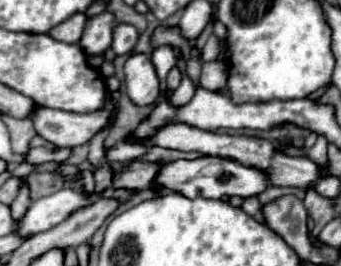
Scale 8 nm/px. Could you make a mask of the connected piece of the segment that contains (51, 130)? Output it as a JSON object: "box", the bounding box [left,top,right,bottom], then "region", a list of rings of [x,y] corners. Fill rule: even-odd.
{"box":[31,102,111,148],"region":[[[107,102],[103,110],[97,110],[93,114],[75,114],[75,112],[35,106],[31,120],[39,136],[55,144],[57,148],[65,148],[89,142],[97,130],[107,126],[109,116],[111,116],[111,102]]]}

